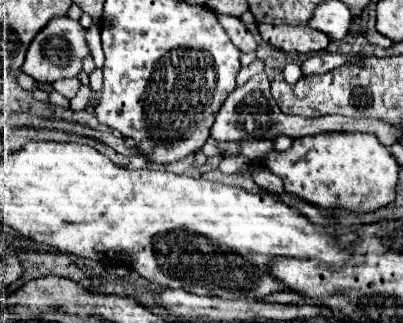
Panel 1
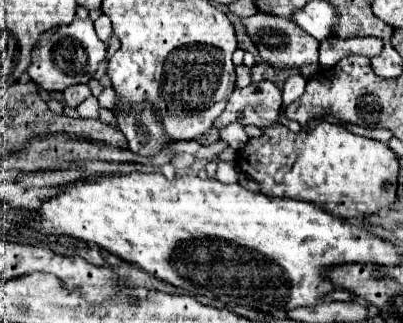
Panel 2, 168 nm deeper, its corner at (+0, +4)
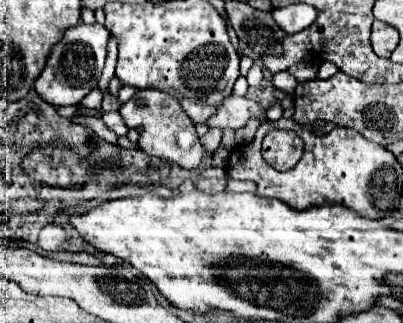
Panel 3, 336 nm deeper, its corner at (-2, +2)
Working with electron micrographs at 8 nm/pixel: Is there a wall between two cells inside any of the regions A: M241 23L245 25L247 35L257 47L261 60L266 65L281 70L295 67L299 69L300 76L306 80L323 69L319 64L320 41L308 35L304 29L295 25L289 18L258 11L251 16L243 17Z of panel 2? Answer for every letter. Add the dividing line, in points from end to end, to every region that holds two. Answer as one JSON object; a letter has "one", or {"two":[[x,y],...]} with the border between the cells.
{"A":"one"}

